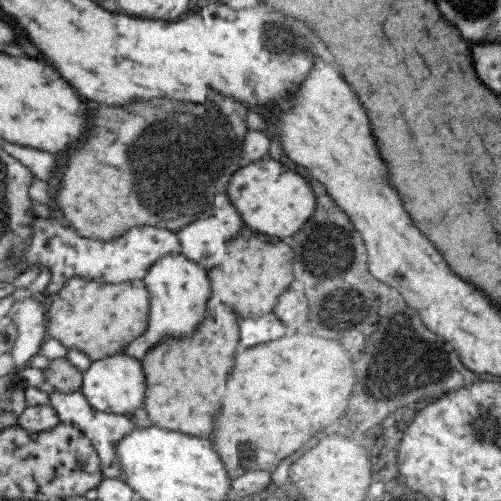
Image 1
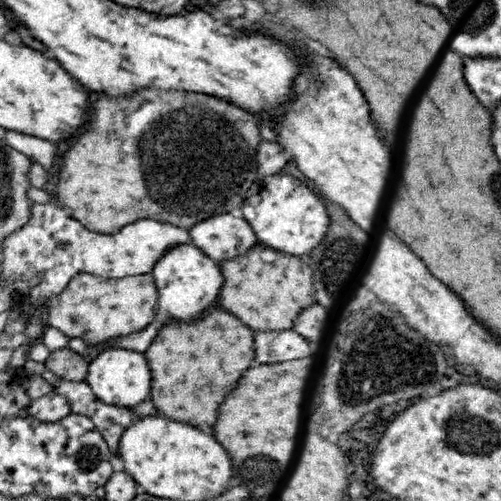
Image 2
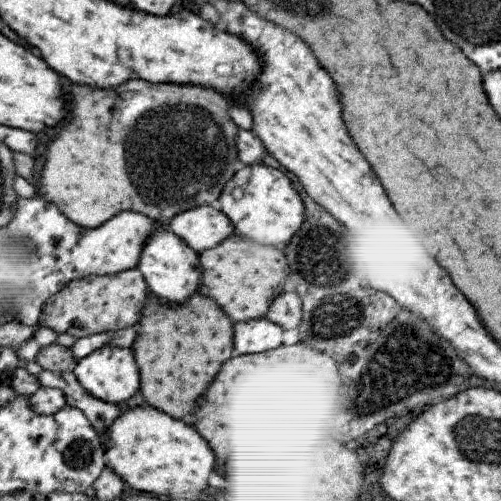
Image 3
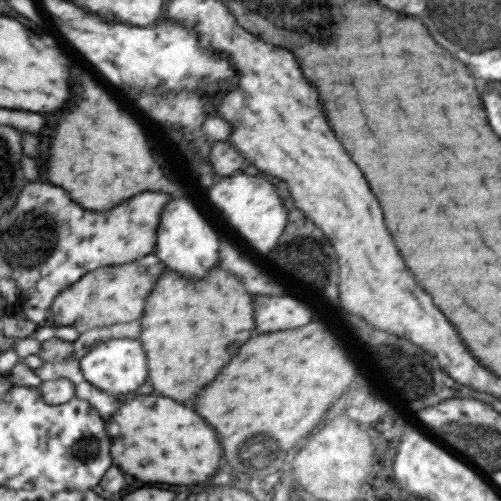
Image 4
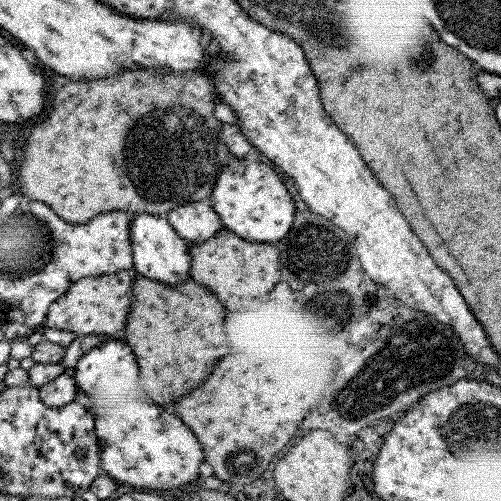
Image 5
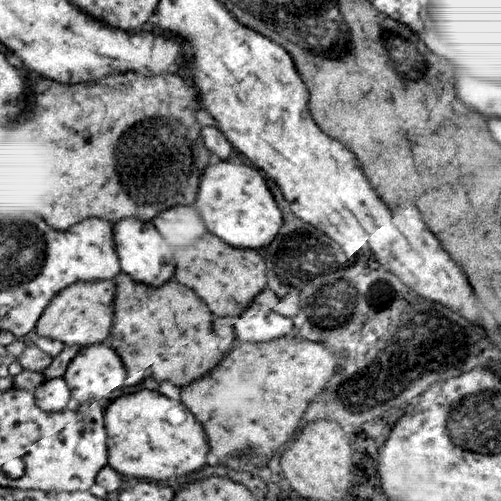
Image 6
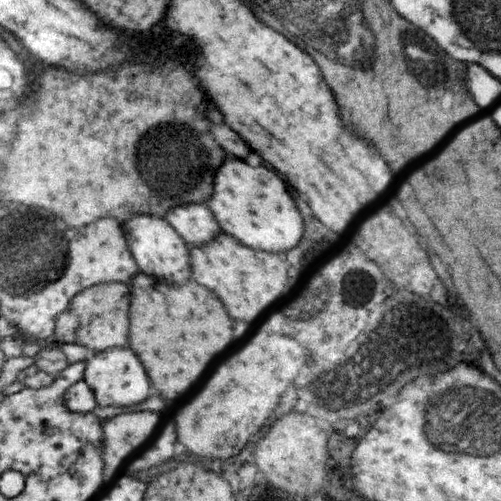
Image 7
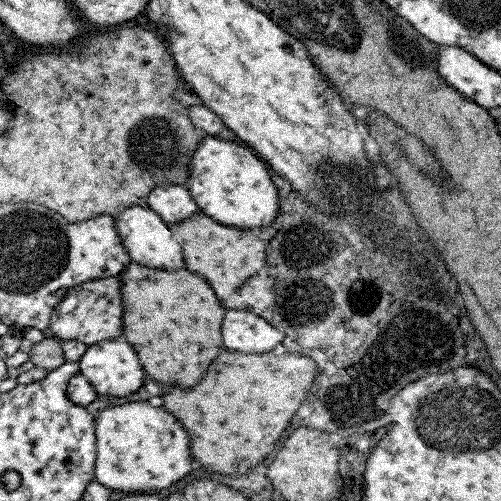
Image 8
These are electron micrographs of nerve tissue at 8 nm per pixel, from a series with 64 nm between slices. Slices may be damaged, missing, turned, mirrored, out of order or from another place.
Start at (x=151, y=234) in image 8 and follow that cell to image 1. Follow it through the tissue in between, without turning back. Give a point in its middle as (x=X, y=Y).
(x=179, y=291)

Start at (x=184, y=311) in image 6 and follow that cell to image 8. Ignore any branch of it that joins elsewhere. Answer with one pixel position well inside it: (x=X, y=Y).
(x=171, y=318)

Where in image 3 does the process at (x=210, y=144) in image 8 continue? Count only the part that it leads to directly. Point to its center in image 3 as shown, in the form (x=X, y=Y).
(x=262, y=205)

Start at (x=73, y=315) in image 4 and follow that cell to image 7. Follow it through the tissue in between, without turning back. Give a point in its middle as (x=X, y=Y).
(x=96, y=319)

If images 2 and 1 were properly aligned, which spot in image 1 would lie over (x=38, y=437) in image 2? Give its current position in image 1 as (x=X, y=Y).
(x=30, y=444)

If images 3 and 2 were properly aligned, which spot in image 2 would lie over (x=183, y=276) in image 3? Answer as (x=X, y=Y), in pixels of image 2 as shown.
(x=198, y=282)

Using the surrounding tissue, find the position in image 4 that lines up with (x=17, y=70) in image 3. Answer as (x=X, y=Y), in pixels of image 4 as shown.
(x=34, y=56)

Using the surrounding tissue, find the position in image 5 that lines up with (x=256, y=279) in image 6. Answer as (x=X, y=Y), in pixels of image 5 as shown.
(x=267, y=272)

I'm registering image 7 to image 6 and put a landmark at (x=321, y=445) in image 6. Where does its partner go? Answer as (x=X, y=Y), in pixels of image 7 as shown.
(x=300, y=441)

